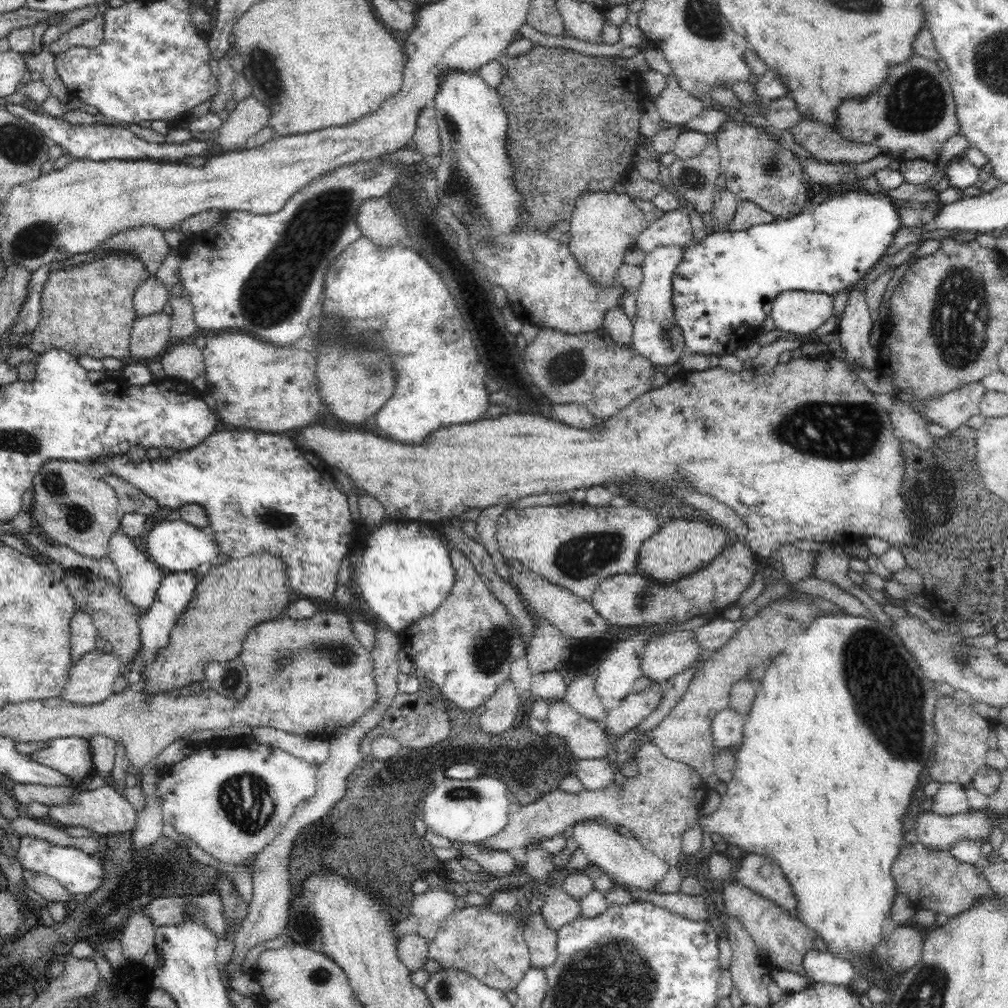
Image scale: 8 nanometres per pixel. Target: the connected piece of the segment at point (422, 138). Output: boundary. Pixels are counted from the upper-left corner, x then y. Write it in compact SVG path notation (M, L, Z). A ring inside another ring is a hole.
M426 105L419 110L411 142L418 152L426 156L440 154L441 140L434 105Z

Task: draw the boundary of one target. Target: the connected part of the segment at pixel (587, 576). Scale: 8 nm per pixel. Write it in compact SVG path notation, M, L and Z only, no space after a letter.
M567 502L564 506L536 506L525 510L510 510L502 513L496 522L496 543L502 563L499 565L508 574L514 565L522 565L546 582L570 591L574 596L590 600L596 587L604 579L619 575L636 575L640 545L659 530L658 520L649 512L636 506L614 509L608 506L594 507L582 502Z

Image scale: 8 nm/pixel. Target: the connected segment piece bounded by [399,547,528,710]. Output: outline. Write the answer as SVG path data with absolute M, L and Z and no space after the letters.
M449 548L455 583L442 604L428 616L399 633L402 654L424 670L441 692L462 710L474 710L496 694L497 688L510 679L510 666L527 656L523 634L512 619L510 609L498 600L476 571L462 549Z

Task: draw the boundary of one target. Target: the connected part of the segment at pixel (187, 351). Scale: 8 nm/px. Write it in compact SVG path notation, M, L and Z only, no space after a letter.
M181 341L161 358L162 368L170 379L191 383L203 372L203 354L193 342Z

